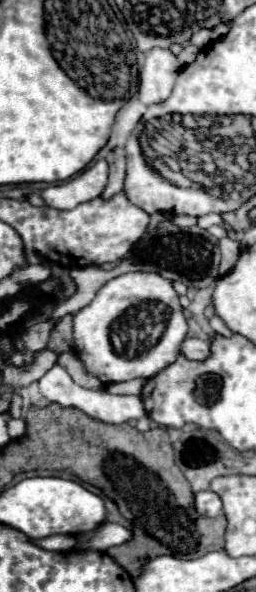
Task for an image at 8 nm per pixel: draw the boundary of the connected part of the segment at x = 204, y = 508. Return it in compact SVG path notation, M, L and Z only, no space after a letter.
M203 490L203 492L195 494L195 508L201 516L215 518L221 514L223 504L221 504L221 498L213 490Z

